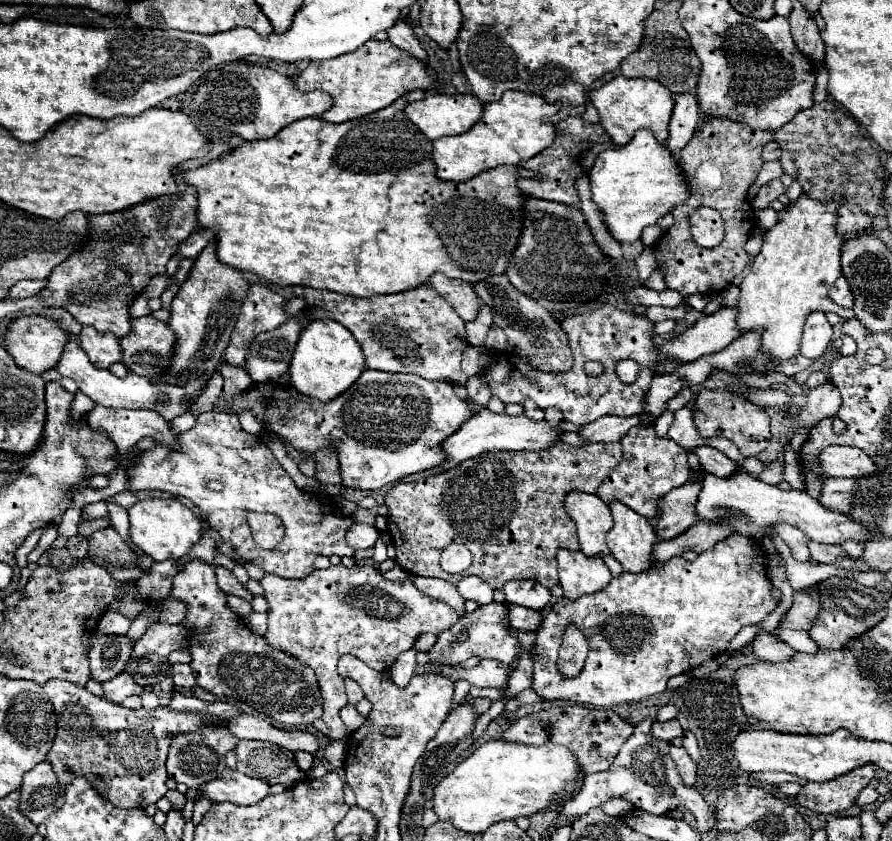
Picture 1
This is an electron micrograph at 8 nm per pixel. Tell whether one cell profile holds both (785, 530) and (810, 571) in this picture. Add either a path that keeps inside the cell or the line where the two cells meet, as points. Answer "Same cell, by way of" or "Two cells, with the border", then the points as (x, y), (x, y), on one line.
Two cells, with the border (776, 533), (782, 539), (784, 539), (785, 544), (789, 546), (793, 558), (795, 558), (795, 560), (811, 560)

